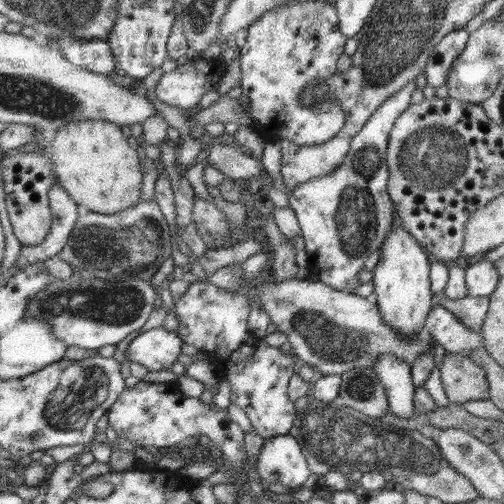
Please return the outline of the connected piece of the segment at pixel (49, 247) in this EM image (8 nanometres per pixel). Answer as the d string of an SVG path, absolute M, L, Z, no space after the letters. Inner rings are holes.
M60 183L53 185L50 190L50 205L54 214L51 232L41 244L21 250L21 256L17 260L20 270L59 255L75 230L79 220L79 204Z

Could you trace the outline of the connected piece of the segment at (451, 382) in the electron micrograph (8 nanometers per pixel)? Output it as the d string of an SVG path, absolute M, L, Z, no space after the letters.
M442 353L439 368L440 381L449 403L460 405L468 400L488 398L484 370L465 353Z

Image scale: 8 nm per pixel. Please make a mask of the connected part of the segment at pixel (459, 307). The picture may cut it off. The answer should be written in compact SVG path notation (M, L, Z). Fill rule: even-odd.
M467 296L457 300L444 297L439 298L437 304L448 310L471 332L480 332L482 320L488 309L489 299L487 296Z

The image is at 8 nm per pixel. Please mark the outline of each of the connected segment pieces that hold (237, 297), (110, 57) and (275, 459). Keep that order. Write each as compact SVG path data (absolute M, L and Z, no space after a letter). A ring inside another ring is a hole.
M197 281L190 284L182 299L174 301L174 312L180 319L178 335L185 344L195 346L198 351L211 352L225 358L239 346L251 346L253 340L247 330L248 300L241 294L219 289L213 284Z
M67 38L67 40L53 42L58 42L59 47L61 47L61 53L64 53L64 57L67 58L69 62L74 63L75 66L105 75L110 74L111 72L121 72L119 70L117 58L113 55L113 50L111 49L109 40L87 40L87 42L79 42L79 40L69 40L69 38Z
M291 434L263 439L255 470L263 483L281 484L281 486L290 490L300 488L310 474L306 459L303 458L302 447L299 446L299 443Z

